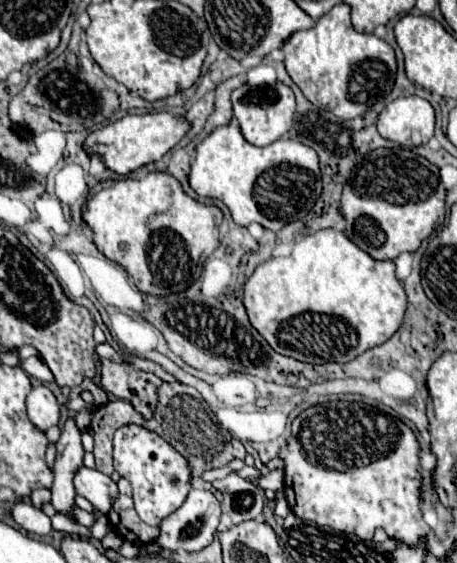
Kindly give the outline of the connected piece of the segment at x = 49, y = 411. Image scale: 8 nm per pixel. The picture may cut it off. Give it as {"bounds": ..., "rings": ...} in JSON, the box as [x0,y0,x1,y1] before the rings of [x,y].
{"bounds":[27,385,59,431],"rings":[[[39,385],[39,387],[31,389],[31,393],[27,395],[27,415],[29,415],[31,423],[41,431],[47,431],[49,427],[57,425],[59,403],[57,403],[55,395],[49,391],[49,387]]]}

